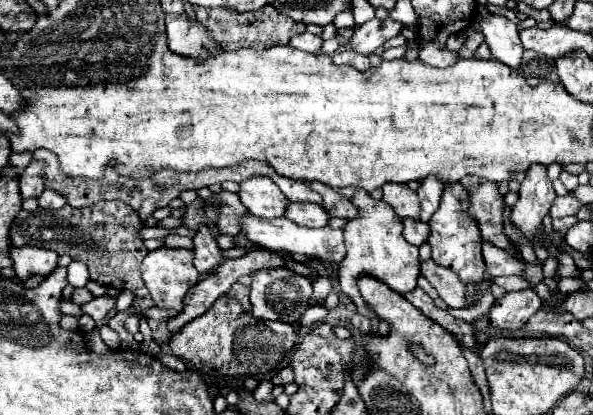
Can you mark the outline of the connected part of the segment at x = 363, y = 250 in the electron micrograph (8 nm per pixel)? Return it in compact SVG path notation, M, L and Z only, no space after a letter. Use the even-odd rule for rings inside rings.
M356 189L356 195L352 197L352 203L360 209L360 215L344 227L344 241L346 241L346 255L338 263L338 281L340 289L354 301L358 307L358 313L368 319L378 319L376 313L370 311L370 307L364 303L360 291L358 291L358 277L370 275L388 287L392 287L396 293L406 295L418 285L420 277L420 261L418 261L418 247L412 247L402 237L400 217L394 215L392 207L386 207L384 201L376 201L370 197L370 193Z

